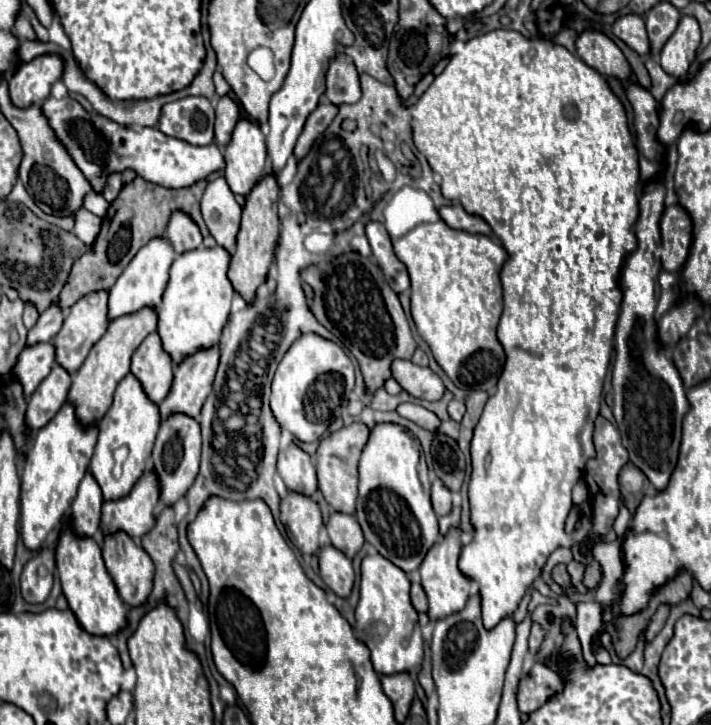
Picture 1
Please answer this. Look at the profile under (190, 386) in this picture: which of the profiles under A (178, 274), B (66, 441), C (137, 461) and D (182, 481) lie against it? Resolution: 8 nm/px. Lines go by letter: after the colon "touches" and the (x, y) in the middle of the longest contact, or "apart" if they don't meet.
A: touches (194, 354)
B: apart
C: touches (158, 413)
D: touches (179, 413)

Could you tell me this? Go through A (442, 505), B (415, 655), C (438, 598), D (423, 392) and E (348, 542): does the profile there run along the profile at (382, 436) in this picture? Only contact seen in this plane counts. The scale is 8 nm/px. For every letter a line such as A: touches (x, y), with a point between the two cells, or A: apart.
A: touches (430, 499)
B: touches (391, 562)
C: touches (427, 552)
D: apart
E: touches (361, 529)

